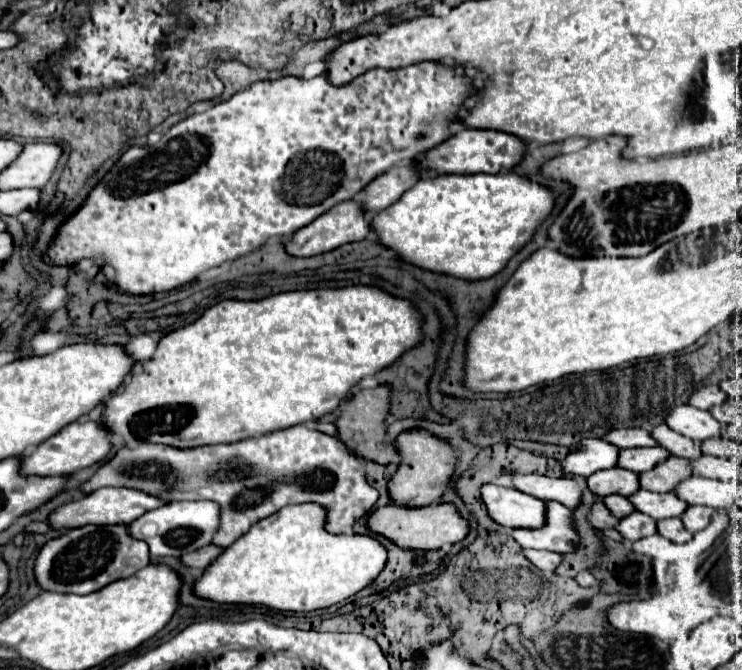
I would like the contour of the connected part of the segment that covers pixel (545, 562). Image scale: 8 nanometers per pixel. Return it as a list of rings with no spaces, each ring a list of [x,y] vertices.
[[[526,550],[524,552],[526,558],[530,558],[530,562],[534,562],[534,566],[544,572],[544,574],[554,574],[556,568],[562,564],[562,554],[556,552],[548,552],[548,550]]]

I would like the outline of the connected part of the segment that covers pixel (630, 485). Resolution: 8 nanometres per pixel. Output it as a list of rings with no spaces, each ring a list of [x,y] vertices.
[[[608,468],[608,470],[598,470],[588,478],[588,488],[598,494],[598,496],[608,496],[608,494],[622,494],[630,496],[640,490],[640,476],[632,470],[626,468]]]

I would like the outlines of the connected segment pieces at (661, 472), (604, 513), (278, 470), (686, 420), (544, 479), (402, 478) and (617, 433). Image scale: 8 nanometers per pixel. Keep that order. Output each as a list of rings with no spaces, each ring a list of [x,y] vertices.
[[[672,456],[670,460],[658,464],[654,470],[648,470],[642,476],[642,488],[652,490],[652,492],[672,492],[682,480],[690,478],[692,472],[692,462],[686,458]]]
[[[602,502],[594,504],[592,514],[590,514],[590,524],[594,528],[606,530],[606,528],[614,528],[618,522],[620,522],[620,518],[616,518],[614,514],[610,514],[610,510],[606,506],[602,506]]]
[[[309,421],[234,444],[196,448],[142,444],[138,448],[122,448],[84,484],[84,492],[104,486],[128,486],[148,490],[168,502],[210,498],[222,506],[222,526],[214,536],[214,544],[220,546],[234,544],[250,526],[286,504],[302,502],[318,502],[328,508],[326,528],[330,532],[350,532],[354,522],[370,514],[380,494],[366,480],[362,470],[366,460],[344,442],[338,442],[336,436],[318,431],[318,424],[319,421]]]
[[[690,404],[676,406],[668,416],[666,424],[674,430],[680,432],[688,438],[694,440],[708,440],[708,438],[724,438],[726,424],[718,422],[710,412],[694,408]]]
[[[528,474],[528,476],[514,476],[512,482],[514,488],[518,488],[524,494],[536,496],[544,502],[550,500],[562,502],[570,510],[576,510],[582,502],[582,488],[576,482],[576,478],[568,478],[568,476],[552,478],[552,476]]]
[[[408,430],[396,438],[396,446],[400,452],[400,468],[390,478],[388,490],[390,498],[398,506],[428,506],[442,498],[442,494],[450,488],[450,482],[456,474],[458,452],[456,448],[436,434],[428,430]]]
[[[620,428],[612,430],[610,434],[604,436],[606,442],[614,442],[616,446],[622,448],[638,448],[638,446],[658,446],[658,442],[652,438],[650,430],[642,428]]]

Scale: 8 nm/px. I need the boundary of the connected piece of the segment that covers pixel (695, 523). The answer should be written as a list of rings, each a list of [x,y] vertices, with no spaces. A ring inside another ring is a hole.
[[[688,506],[686,514],[682,514],[682,522],[686,526],[686,530],[690,530],[692,534],[704,530],[708,524],[710,524],[710,518],[712,518],[712,508],[708,506]]]

